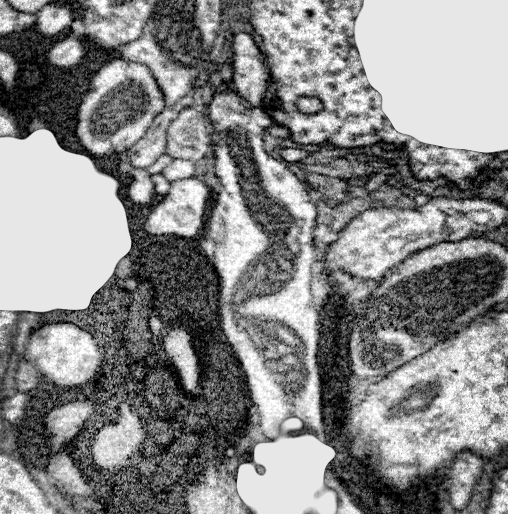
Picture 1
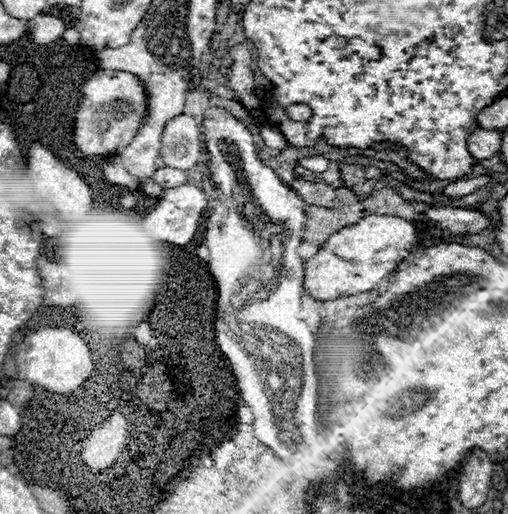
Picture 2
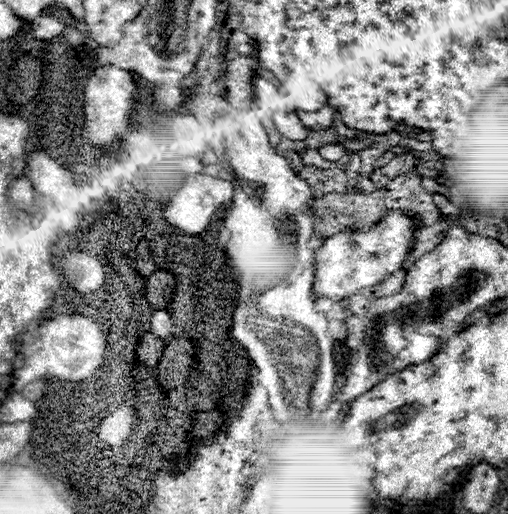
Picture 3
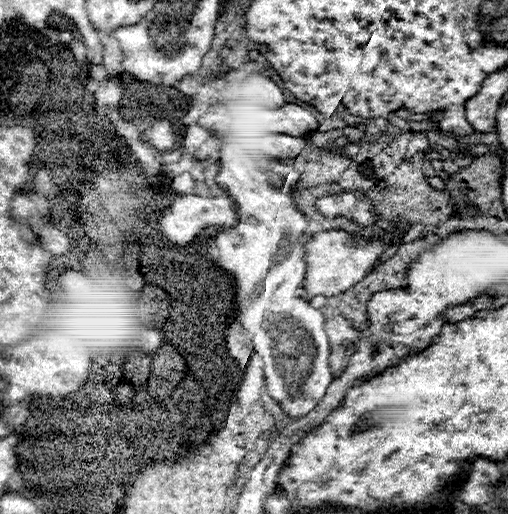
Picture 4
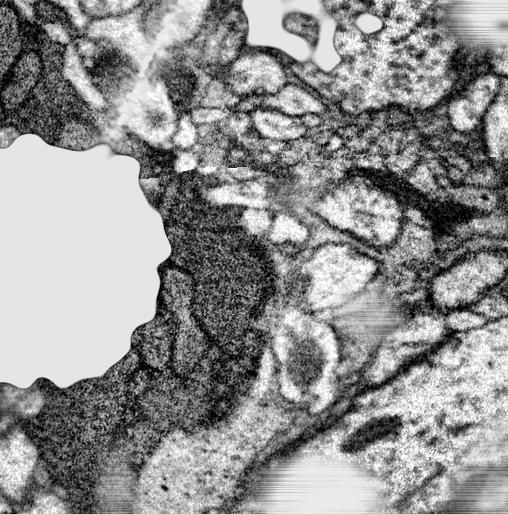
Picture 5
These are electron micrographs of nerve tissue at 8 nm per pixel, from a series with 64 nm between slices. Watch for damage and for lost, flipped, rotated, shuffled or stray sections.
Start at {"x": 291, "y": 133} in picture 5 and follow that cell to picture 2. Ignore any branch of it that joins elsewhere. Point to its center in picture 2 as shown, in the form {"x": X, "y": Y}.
{"x": 272, "y": 138}

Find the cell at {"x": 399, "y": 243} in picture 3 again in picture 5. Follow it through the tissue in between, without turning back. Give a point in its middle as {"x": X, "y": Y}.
{"x": 336, "y": 274}

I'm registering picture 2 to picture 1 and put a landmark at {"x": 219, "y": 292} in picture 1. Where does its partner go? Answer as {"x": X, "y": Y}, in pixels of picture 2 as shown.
{"x": 212, "y": 299}

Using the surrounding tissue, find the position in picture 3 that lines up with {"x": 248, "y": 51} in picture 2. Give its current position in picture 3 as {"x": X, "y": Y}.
{"x": 247, "y": 48}

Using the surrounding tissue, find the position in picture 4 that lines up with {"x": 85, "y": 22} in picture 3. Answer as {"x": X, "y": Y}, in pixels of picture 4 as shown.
{"x": 88, "y": 31}

